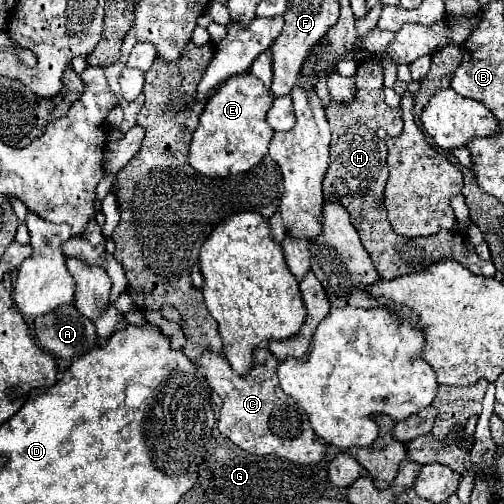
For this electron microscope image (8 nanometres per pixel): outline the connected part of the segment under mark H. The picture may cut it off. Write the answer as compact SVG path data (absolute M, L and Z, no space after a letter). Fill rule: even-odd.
M377 56L361 60L357 64L353 80L357 90L355 98L343 104L331 100L325 108L327 120L331 124L331 162L323 178L323 194L325 198L339 202L351 214L351 224L357 228L359 238L369 252L379 276L391 280L403 274L421 272L443 258L457 260L473 274L493 276L495 266L491 262L481 260L473 244L469 252L465 246L465 238L457 232L439 232L427 238L407 238L393 232L387 220L387 210L381 204L387 182L387 144L385 138L377 136L377 130L383 128L387 132L387 138L399 136L403 130L403 120L399 112L387 108L387 104L383 102L383 66Z

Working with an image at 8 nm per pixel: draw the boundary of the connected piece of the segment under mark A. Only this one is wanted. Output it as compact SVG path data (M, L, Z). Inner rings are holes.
M61 306L45 318L35 320L39 346L61 360L73 360L97 346L93 320L83 316L75 306Z

